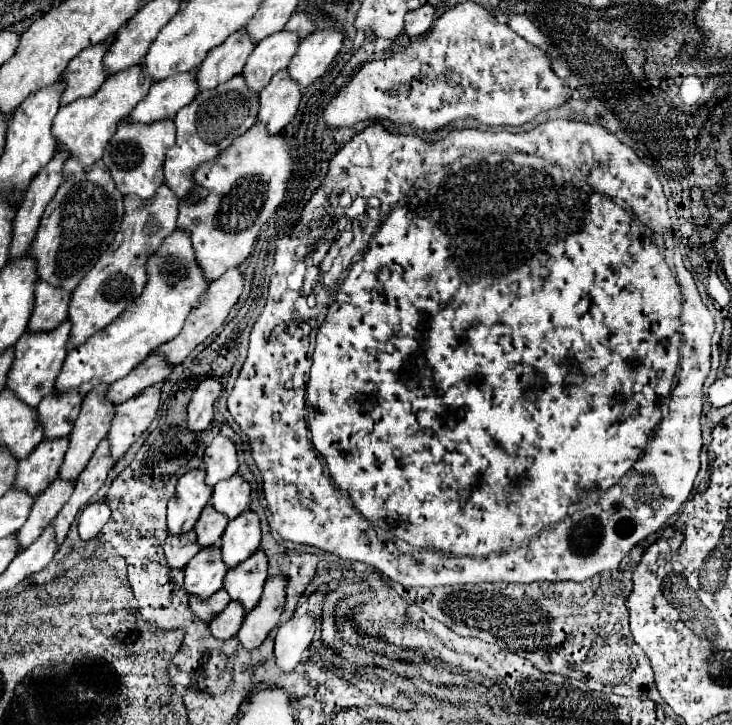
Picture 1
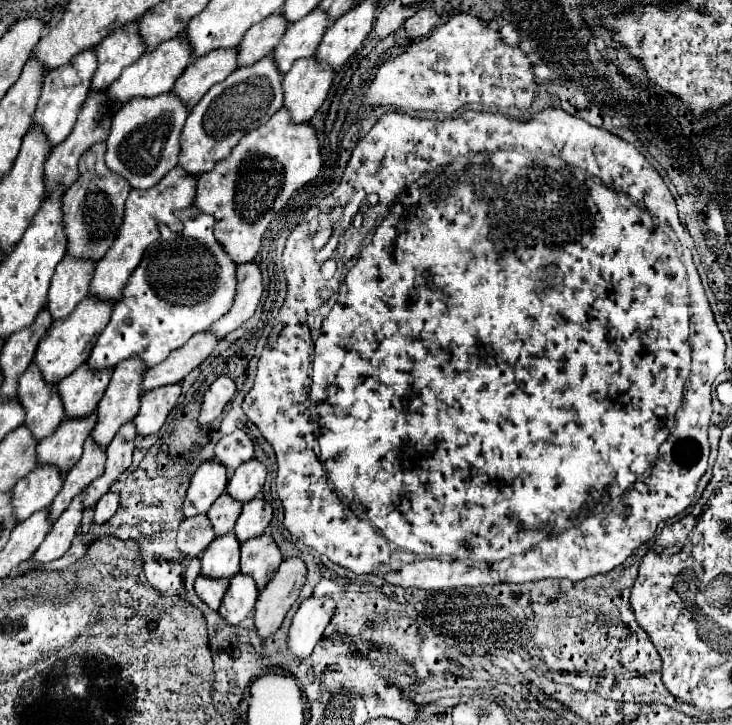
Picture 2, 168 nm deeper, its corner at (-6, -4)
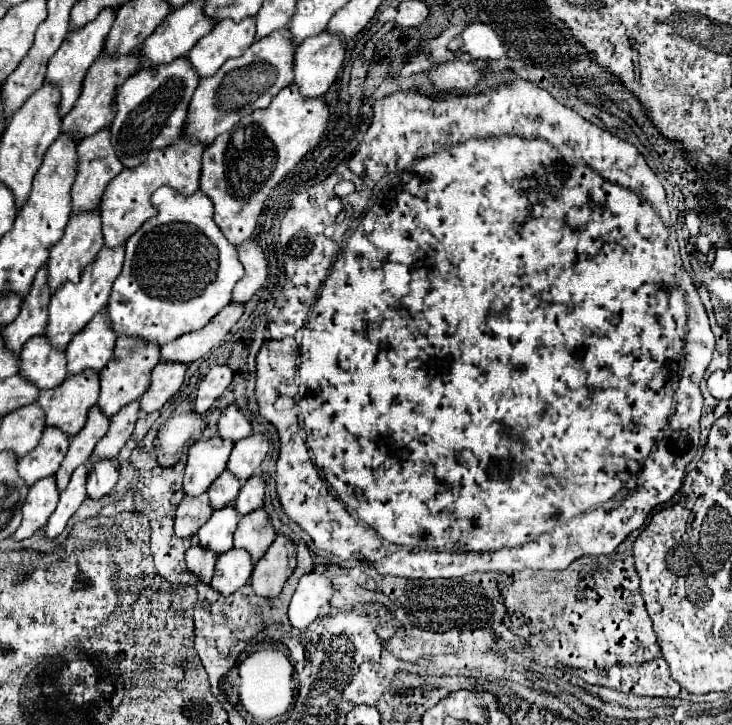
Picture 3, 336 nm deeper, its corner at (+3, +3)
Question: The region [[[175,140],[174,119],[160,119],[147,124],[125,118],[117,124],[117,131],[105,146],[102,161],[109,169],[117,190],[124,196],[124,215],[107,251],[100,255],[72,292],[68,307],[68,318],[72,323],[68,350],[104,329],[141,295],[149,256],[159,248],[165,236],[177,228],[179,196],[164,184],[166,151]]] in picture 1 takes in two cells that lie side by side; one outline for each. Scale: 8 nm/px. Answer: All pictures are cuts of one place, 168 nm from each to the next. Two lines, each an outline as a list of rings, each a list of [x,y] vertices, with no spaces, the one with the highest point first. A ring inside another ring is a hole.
[[[128,118],[117,124],[117,131],[105,146],[102,161],[109,169],[117,190],[141,199],[152,199],[159,186],[164,184],[166,151],[176,140],[174,119],[160,119],[155,123],[132,122]]]
[[[166,184],[159,186],[152,199],[141,199],[137,195],[124,196],[124,215],[119,231],[107,251],[100,255],[100,259],[72,292],[68,307],[68,318],[72,323],[68,350],[104,329],[141,295],[146,283],[146,263],[163,243],[165,236],[177,228],[179,204],[179,196]]]

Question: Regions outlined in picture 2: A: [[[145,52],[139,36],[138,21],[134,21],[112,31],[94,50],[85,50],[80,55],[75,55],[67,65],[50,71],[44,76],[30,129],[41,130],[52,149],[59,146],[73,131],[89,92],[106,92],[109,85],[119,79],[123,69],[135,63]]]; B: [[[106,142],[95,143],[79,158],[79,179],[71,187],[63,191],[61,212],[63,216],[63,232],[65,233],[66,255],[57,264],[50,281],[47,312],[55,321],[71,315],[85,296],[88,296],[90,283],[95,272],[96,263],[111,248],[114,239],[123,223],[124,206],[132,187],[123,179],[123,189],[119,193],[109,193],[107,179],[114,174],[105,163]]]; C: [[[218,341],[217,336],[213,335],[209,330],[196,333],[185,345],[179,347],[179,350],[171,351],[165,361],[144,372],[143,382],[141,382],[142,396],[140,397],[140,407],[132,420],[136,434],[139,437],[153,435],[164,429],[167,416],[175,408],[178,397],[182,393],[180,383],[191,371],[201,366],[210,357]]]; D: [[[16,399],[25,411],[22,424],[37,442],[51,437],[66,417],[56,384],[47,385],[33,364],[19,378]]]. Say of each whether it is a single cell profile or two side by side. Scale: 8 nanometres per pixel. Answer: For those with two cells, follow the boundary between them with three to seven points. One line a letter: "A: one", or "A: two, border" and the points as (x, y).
A: two, border (94, 50), (96, 68), (90, 79), (90, 91)
B: two, border (66, 255), (74, 258), (90, 259), (95, 264)
C: two, border (179, 383), (175, 382), (157, 386), (142, 394)
D: one

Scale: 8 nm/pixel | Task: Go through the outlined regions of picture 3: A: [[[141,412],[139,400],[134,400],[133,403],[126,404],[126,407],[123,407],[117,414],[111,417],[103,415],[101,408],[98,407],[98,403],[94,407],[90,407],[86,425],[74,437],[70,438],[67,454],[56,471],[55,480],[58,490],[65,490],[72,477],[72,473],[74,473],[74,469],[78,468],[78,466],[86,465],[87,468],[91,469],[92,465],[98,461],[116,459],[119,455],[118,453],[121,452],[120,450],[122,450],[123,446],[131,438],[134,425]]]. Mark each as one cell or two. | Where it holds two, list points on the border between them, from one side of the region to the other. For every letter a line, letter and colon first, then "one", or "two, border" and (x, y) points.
A: two, border (110, 417), (107, 430), (95, 443), (92, 452), (85, 462), (86, 464)

